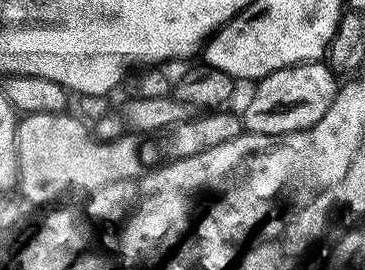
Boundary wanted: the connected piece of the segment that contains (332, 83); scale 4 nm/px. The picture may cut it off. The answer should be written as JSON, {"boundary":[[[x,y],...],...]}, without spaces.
{"boundary":[[[315,61],[313,63],[297,63],[294,67],[285,67],[276,73],[268,73],[263,79],[253,84],[254,92],[246,103],[246,108],[240,111],[242,126],[249,133],[260,133],[261,135],[279,135],[280,133],[292,133],[300,129],[308,129],[324,117],[328,105],[332,105],[332,97],[336,97],[340,83],[335,72],[325,62]]]}

